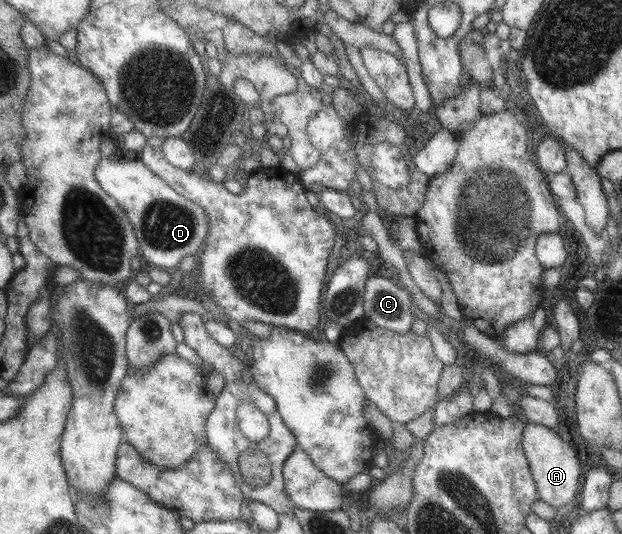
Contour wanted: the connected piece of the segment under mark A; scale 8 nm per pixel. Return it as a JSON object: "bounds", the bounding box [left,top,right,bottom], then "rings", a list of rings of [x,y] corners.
{"bounds":[521,421,581,511],"rings":[[[529,421],[524,423],[521,445],[539,500],[549,504],[554,511],[571,501],[577,493],[577,485],[579,485],[577,477],[581,467],[573,445],[567,439],[557,437],[553,429]]]}

